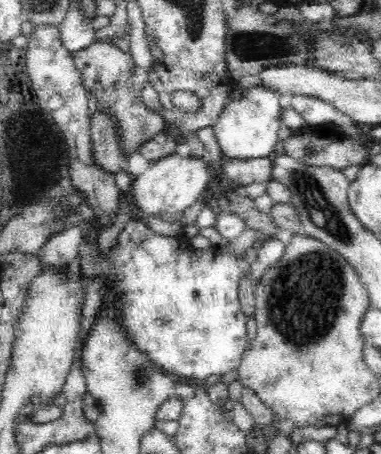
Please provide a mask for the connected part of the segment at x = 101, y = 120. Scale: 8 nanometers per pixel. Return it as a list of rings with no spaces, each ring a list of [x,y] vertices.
[[[97,110],[90,118],[91,144],[93,144],[94,160],[102,168],[109,169],[111,173],[121,170],[127,172],[129,162],[126,153],[122,151],[118,128],[108,112]]]

